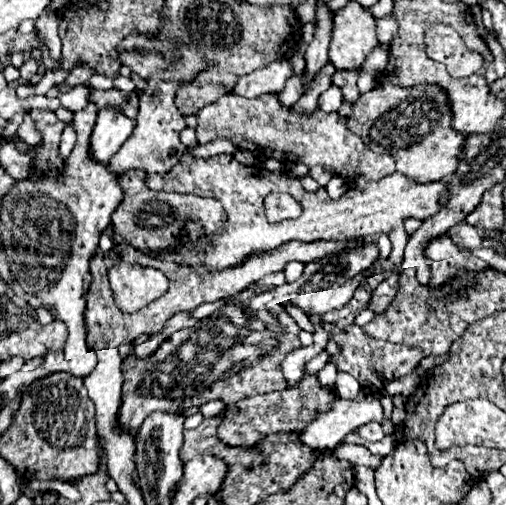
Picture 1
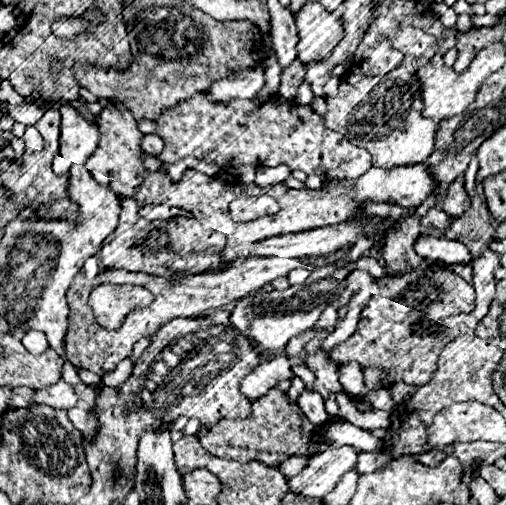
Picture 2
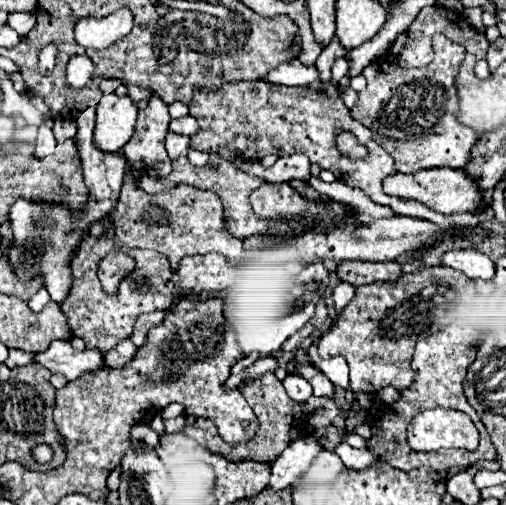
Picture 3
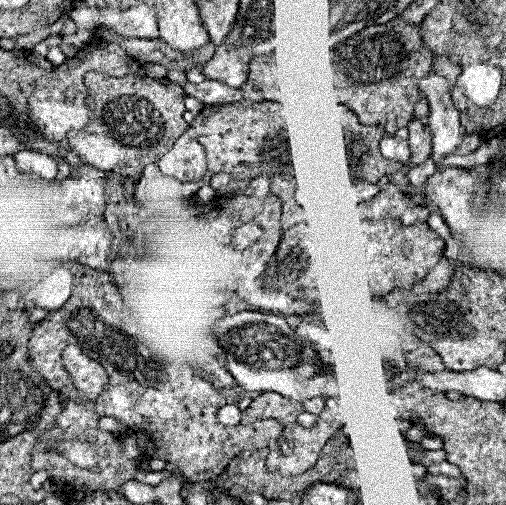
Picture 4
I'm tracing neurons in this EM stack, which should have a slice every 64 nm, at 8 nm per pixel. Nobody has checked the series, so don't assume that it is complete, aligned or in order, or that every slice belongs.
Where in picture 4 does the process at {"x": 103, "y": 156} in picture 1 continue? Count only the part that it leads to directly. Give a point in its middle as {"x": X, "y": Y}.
{"x": 442, "y": 120}

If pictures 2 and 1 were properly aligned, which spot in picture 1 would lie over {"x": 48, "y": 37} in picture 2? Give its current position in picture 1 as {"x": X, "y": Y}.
{"x": 99, "y": 18}

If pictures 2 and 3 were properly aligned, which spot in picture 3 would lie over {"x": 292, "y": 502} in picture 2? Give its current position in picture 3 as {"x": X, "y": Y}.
{"x": 273, "y": 487}

